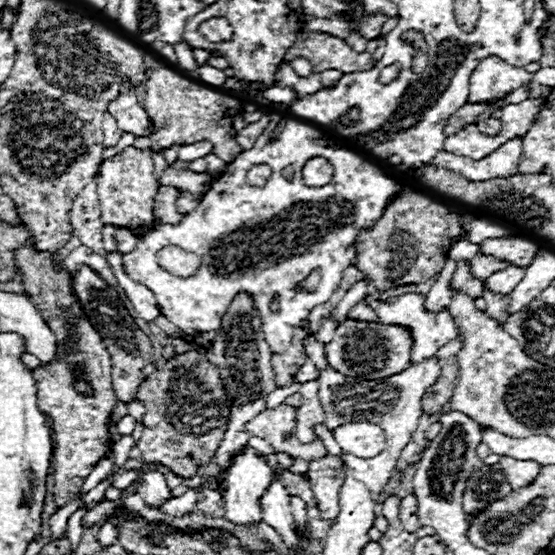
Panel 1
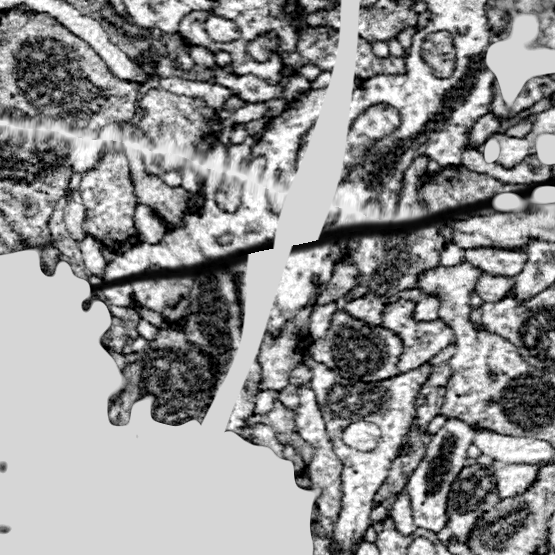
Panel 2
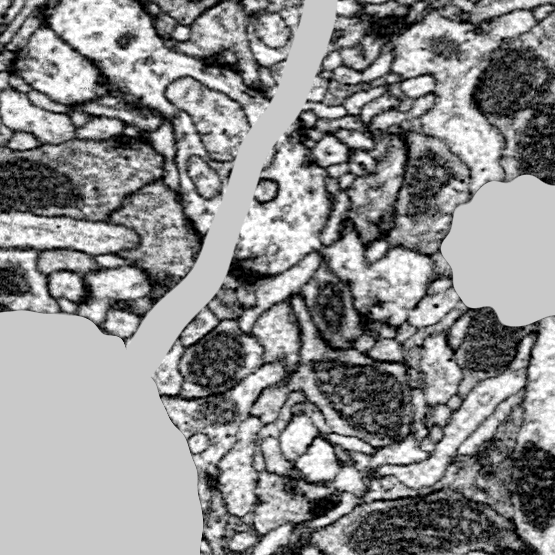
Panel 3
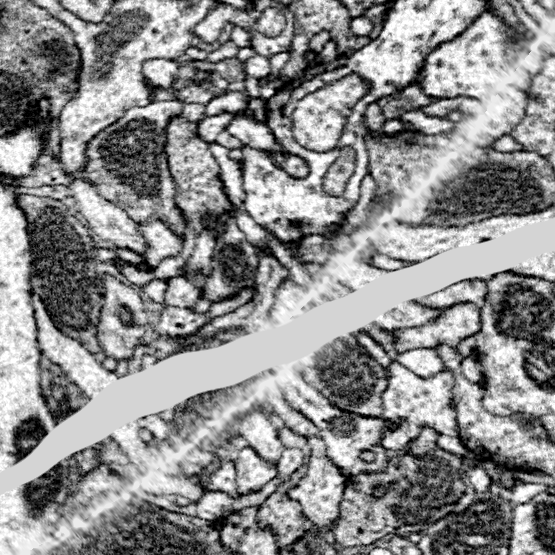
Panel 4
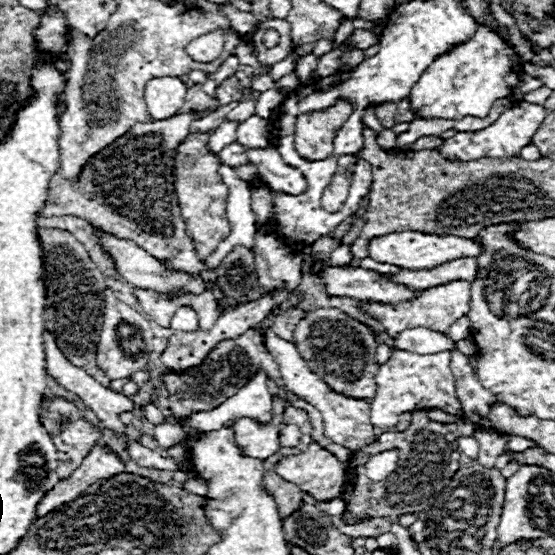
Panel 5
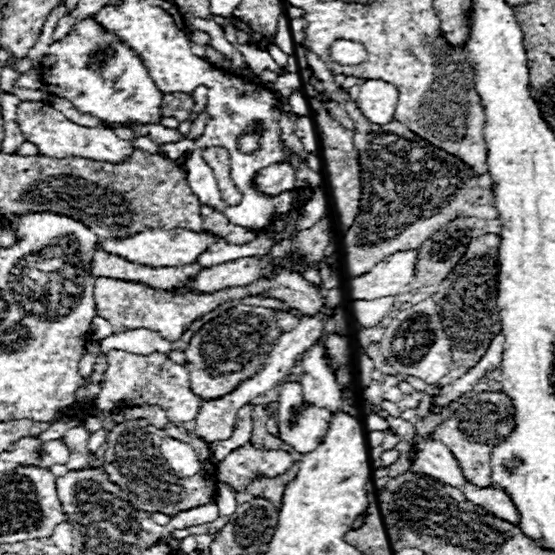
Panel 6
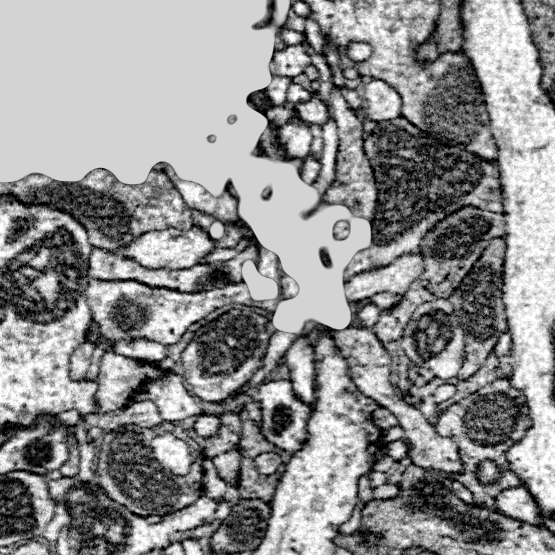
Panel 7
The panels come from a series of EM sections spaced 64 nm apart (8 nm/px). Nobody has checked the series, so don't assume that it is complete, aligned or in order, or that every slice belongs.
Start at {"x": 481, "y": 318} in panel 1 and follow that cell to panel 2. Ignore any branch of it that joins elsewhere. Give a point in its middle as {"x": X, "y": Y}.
{"x": 521, "y": 401}

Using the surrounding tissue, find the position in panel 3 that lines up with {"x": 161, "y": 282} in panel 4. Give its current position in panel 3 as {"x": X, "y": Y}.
{"x": 400, "y": 317}

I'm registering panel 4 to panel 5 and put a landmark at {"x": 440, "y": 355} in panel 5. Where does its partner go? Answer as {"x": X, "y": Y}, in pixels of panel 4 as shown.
{"x": 444, "y": 379}

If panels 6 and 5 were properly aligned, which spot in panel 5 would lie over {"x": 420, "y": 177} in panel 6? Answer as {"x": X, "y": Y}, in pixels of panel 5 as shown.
{"x": 122, "y": 174}

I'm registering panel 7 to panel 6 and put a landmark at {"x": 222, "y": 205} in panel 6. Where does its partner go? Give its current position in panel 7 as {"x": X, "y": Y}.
{"x": 211, "y": 208}

